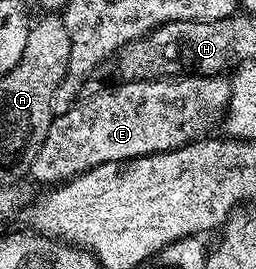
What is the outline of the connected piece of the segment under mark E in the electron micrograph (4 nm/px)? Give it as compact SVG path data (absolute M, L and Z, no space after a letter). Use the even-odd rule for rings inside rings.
M226 74L177 75L165 79L142 79L140 83L120 82L118 86L112 91L91 95L87 100L84 98L65 113L52 118L49 133L37 157L33 157L30 178L49 183L47 185L57 185L102 163L156 155L162 151L184 147L186 143L194 143L204 138L215 122L218 124L224 118L231 97L231 79Z

